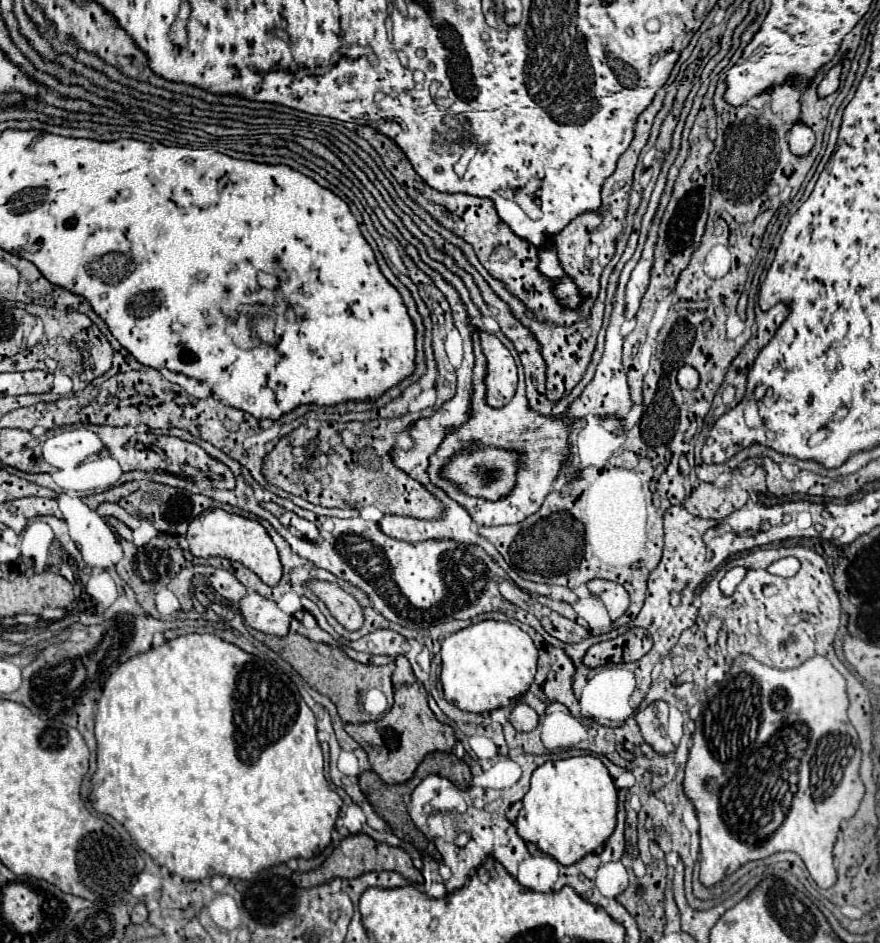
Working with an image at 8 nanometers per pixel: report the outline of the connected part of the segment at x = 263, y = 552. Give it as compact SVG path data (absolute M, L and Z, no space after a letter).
M210 508L208 512L202 512L188 524L186 540L188 540L190 552L194 556L202 556L202 558L220 556L220 558L240 562L268 586L276 586L282 578L282 564L280 564L278 550L276 550L274 542L270 540L270 536L266 534L266 530L256 520L244 518L238 514L230 514L220 508Z

